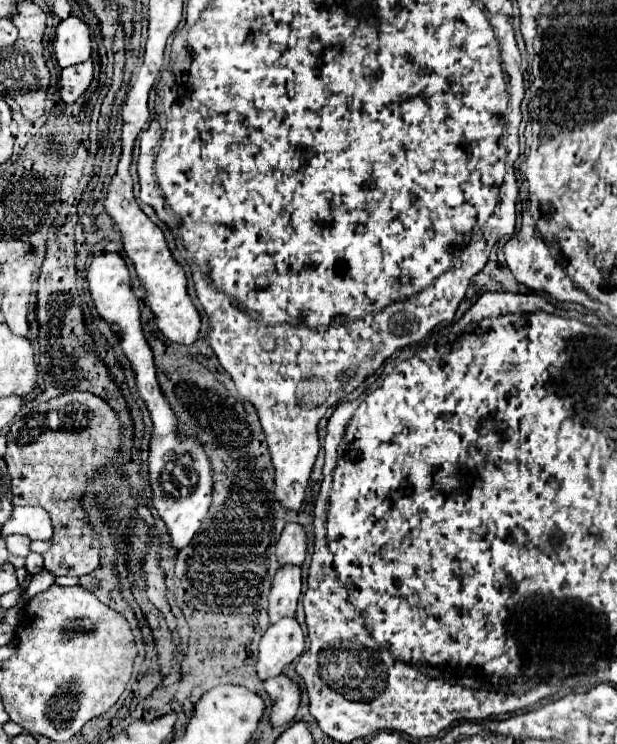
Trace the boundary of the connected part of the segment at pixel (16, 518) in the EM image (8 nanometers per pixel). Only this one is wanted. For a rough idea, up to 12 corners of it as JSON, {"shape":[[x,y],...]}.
{"shape":[[15,506],[3,536],[23,534],[51,540],[51,516],[45,508]]}

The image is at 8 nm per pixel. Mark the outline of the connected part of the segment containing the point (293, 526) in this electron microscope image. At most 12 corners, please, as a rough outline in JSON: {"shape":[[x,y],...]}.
{"shape":[[289,522],[277,544],[279,564],[303,564],[307,532]]}

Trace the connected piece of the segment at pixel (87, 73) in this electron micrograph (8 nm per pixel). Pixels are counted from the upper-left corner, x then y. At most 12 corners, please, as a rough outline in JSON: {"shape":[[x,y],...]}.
{"shape":[[93,60],[63,68],[61,100],[73,104],[93,80]]}

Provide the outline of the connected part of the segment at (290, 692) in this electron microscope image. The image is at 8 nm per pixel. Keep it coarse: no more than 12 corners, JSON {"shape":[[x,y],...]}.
{"shape":[[287,674],[265,680],[271,724],[293,720],[301,688]]}

